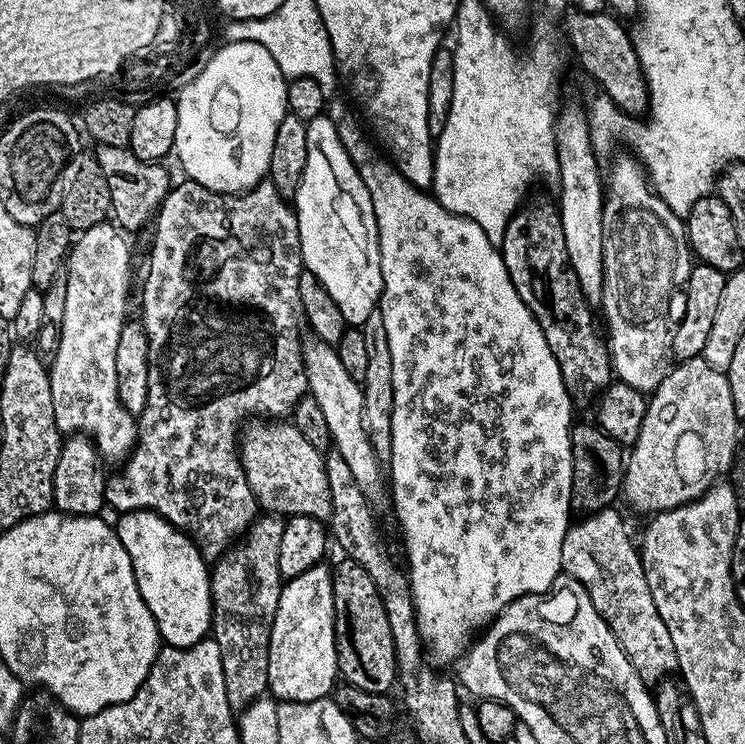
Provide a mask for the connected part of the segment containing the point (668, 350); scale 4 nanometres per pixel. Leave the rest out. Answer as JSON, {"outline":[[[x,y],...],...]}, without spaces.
{"outline":[[[625,154],[620,156],[612,164],[612,173],[606,176],[606,195],[604,198],[604,209],[602,210],[602,258],[604,259],[604,294],[601,300],[602,309],[604,308],[604,316],[602,318],[608,322],[606,324],[606,343],[609,352],[612,353],[612,370],[615,379],[622,384],[634,386],[634,390],[651,394],[656,391],[656,387],[662,382],[662,378],[666,378],[666,374],[670,371],[670,363],[673,359],[672,355],[672,333],[674,331],[674,312],[672,316],[672,303],[677,303],[678,297],[683,289],[688,286],[688,279],[694,267],[693,257],[690,255],[688,247],[688,233],[686,224],[681,217],[674,214],[674,210],[670,210],[670,206],[666,206],[666,202],[662,202],[662,198],[658,198],[652,190],[652,185],[648,183],[648,177],[639,160],[631,155]]]}

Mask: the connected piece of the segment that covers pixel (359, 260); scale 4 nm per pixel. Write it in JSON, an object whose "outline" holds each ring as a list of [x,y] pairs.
{"outline":[[[328,115],[307,121],[306,130],[306,170],[302,172],[302,182],[294,197],[294,211],[300,235],[300,259],[303,271],[314,274],[318,282],[334,298],[334,306],[342,310],[345,325],[362,326],[370,314],[378,310],[380,295],[384,292],[382,282],[382,262],[378,226],[374,218],[374,206],[370,202],[370,190],[356,169],[356,163],[346,154],[342,138]]]}

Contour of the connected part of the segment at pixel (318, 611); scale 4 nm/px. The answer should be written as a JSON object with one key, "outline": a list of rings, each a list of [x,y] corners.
{"outline":[[[327,563],[315,564],[310,570],[298,574],[294,579],[287,581],[280,589],[278,598],[278,614],[274,614],[274,626],[270,630],[270,646],[268,647],[268,692],[280,702],[314,702],[325,699],[328,692],[338,681],[336,666],[336,615],[334,614],[334,586],[332,585],[332,568]]]}

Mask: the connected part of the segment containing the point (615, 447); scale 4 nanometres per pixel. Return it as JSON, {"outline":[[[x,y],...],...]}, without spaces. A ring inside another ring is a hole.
{"outline":[[[595,422],[589,424],[573,423],[570,433],[572,443],[572,507],[581,513],[597,512],[613,507],[624,486],[624,465],[626,452],[622,445],[610,434],[600,429]]]}

